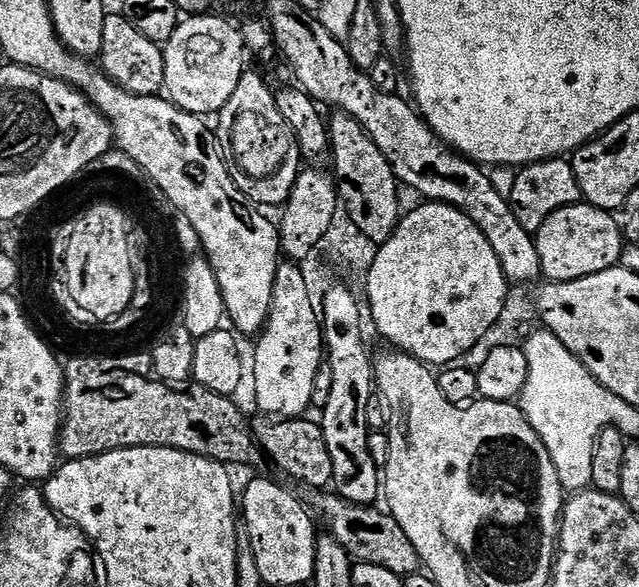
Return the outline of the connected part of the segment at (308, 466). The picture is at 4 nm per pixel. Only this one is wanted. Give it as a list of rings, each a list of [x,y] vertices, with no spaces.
[[[260,415],[257,421],[251,422],[252,432],[256,439],[256,444],[264,450],[267,460],[273,461],[282,472],[288,477],[293,477],[296,481],[301,481],[304,485],[309,485],[312,491],[320,491],[333,484],[330,451],[327,450],[326,439],[323,438],[321,426],[314,420],[306,421],[300,417],[289,417],[287,419],[269,419]]]

